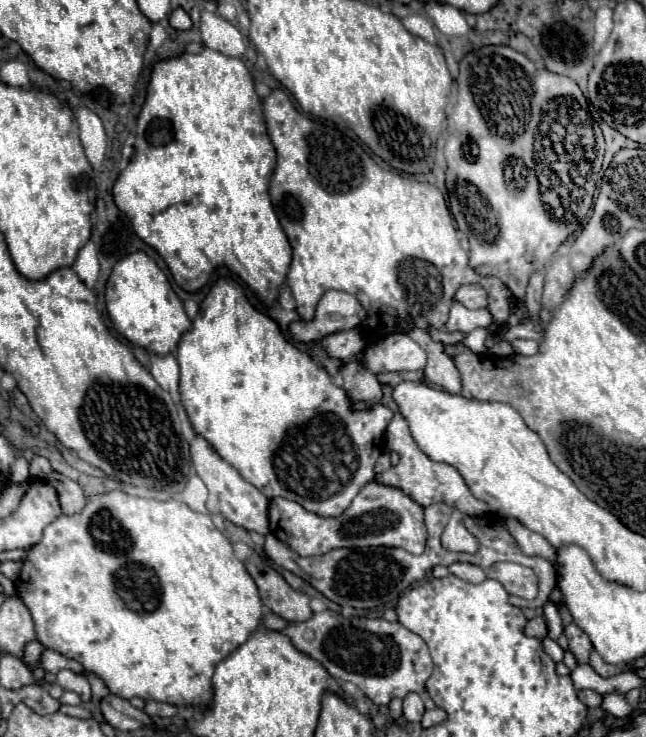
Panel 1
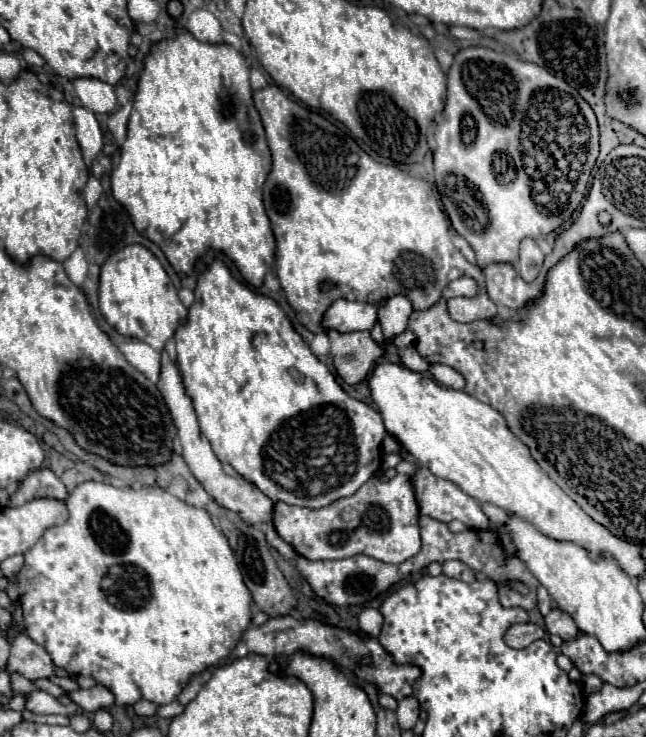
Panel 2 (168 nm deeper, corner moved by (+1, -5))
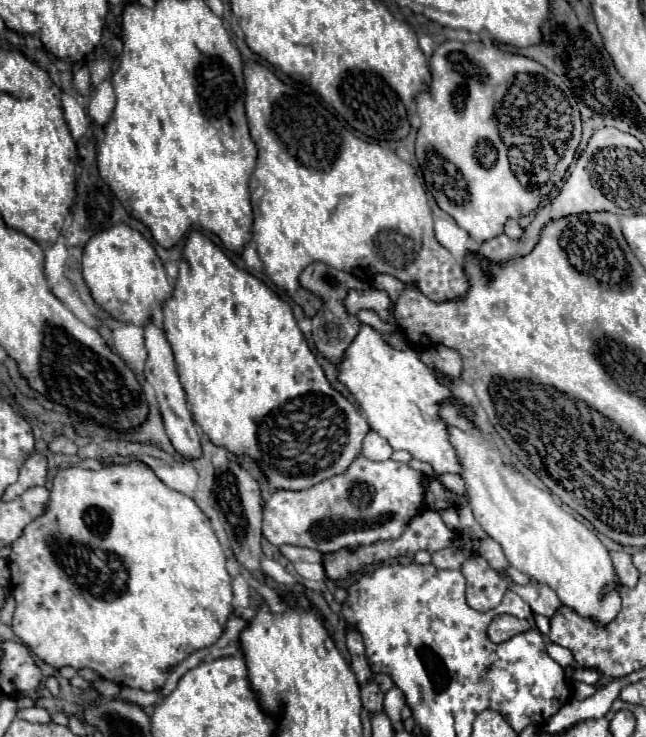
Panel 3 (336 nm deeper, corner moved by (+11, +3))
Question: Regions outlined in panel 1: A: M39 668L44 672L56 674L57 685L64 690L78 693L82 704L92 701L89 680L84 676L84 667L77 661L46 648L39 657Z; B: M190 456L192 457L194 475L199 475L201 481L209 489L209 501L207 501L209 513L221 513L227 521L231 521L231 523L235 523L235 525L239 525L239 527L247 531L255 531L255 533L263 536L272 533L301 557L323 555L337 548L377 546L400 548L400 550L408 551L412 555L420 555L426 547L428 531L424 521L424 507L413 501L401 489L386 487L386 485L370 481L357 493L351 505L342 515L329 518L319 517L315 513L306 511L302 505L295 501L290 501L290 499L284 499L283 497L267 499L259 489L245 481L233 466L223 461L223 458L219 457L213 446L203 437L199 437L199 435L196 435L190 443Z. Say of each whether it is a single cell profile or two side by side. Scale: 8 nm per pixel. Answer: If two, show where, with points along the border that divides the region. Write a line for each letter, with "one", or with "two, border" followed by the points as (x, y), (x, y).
A: two, border (56, 674), (62, 668), (70, 668), (83, 674)
B: two, border (270, 500), (267, 509), (270, 532)

